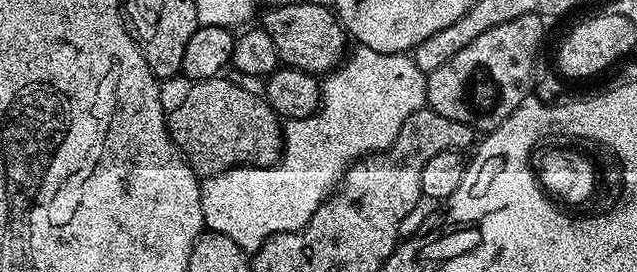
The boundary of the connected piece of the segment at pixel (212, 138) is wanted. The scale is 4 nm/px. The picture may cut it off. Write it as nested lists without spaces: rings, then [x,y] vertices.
[[[223,78],[200,79],[190,84],[187,96],[172,111],[170,108],[166,116],[171,140],[189,160],[191,168],[203,177],[216,175],[229,167],[271,167],[283,156],[285,127],[280,116],[275,114],[262,94],[254,95],[249,88]]]

